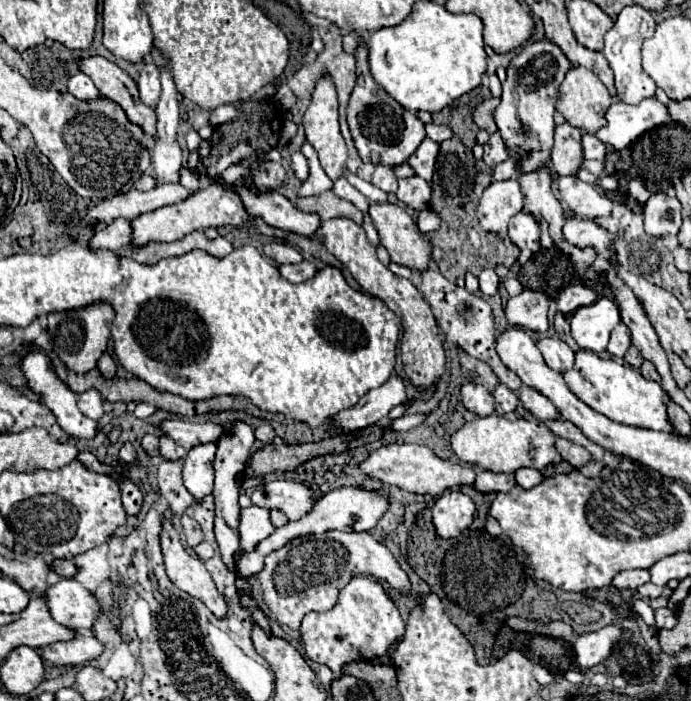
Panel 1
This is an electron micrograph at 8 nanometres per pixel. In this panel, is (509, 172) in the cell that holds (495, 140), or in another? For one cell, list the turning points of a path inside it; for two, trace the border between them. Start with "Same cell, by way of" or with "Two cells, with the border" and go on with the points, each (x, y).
Two cells, with the border (493, 169), (495, 168), (495, 166), (497, 166), (497, 164), (500, 164), (501, 162), (504, 162), (505, 160), (508, 160), (510, 157), (513, 156)

